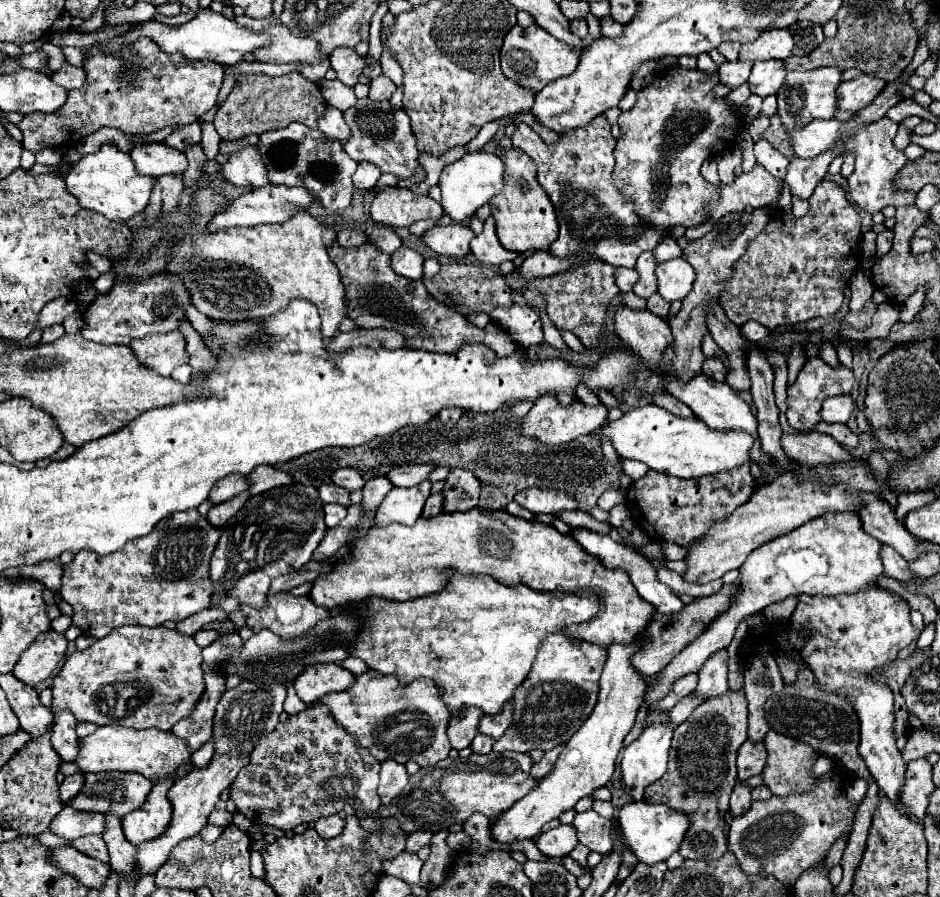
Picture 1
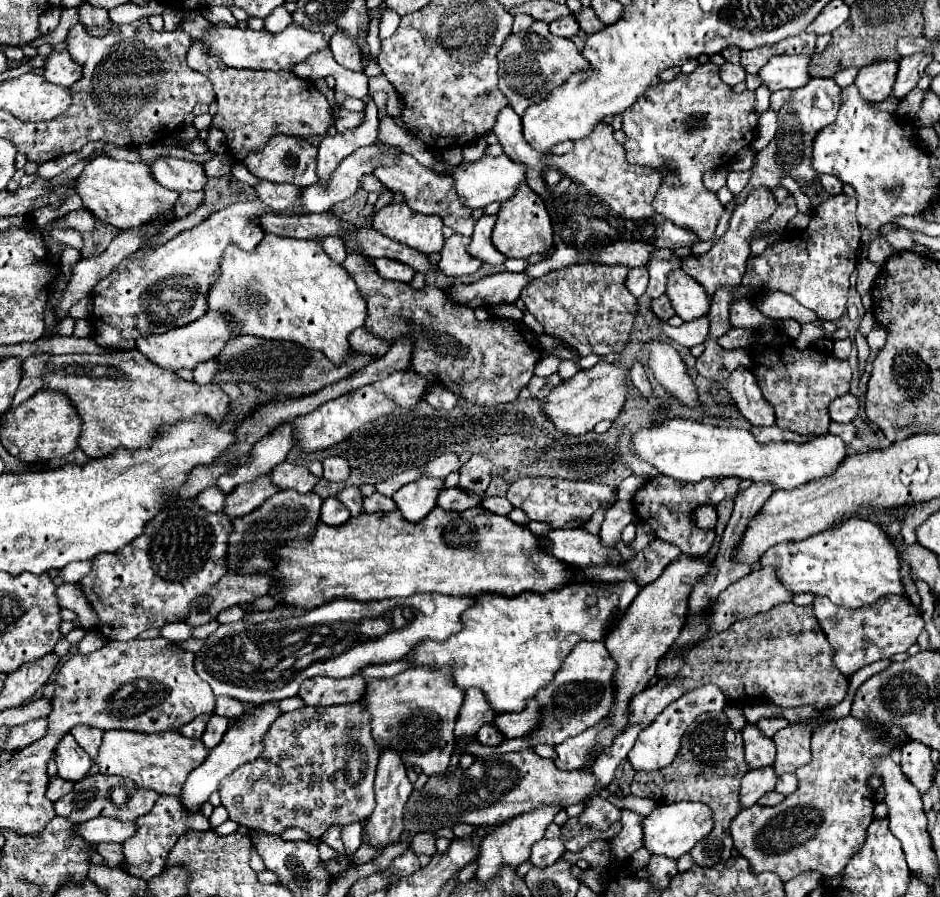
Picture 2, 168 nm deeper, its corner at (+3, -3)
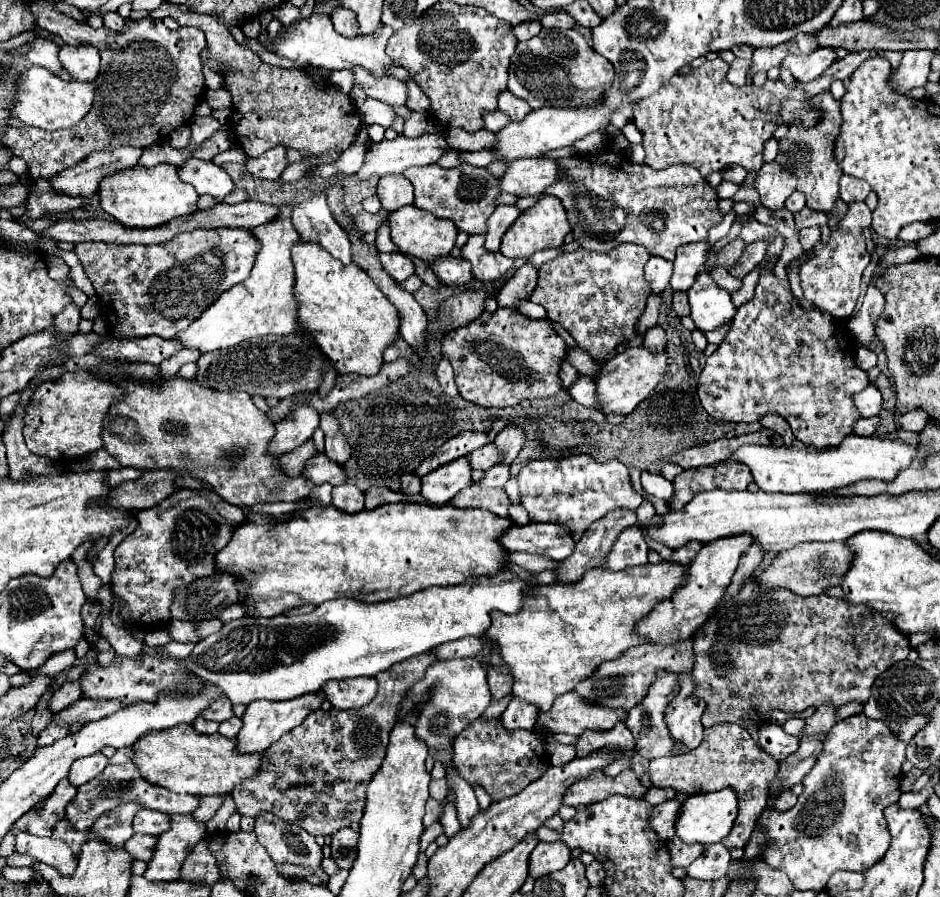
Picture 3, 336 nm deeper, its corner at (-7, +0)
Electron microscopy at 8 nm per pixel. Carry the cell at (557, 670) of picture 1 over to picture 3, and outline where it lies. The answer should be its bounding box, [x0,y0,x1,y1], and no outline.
[575,639,693,711]

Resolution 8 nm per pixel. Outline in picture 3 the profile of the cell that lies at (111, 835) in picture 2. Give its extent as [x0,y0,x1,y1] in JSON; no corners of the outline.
[133,809,169,835]

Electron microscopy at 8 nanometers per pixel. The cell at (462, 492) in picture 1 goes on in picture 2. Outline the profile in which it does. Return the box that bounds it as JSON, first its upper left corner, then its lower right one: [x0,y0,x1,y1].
[459,454,491,496]

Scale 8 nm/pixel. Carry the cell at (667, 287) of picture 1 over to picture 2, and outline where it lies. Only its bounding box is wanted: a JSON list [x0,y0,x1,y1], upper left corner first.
[667,270,711,322]

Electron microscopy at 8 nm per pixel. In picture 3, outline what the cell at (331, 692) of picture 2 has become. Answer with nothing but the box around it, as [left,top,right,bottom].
[321,677,377,709]

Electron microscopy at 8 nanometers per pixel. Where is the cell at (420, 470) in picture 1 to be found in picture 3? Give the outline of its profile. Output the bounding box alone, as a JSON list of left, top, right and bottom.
[467,443,501,471]

